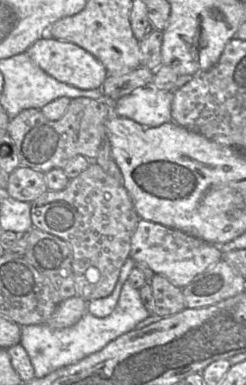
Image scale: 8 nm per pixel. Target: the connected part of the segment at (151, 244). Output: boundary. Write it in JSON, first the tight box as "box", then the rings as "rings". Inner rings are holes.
{"box":[130,218,222,289],"rings":[[[140,218],[131,237],[130,257],[135,263],[146,263],[155,274],[165,276],[183,289],[195,276],[220,261],[222,252],[214,244],[191,234]]]}

